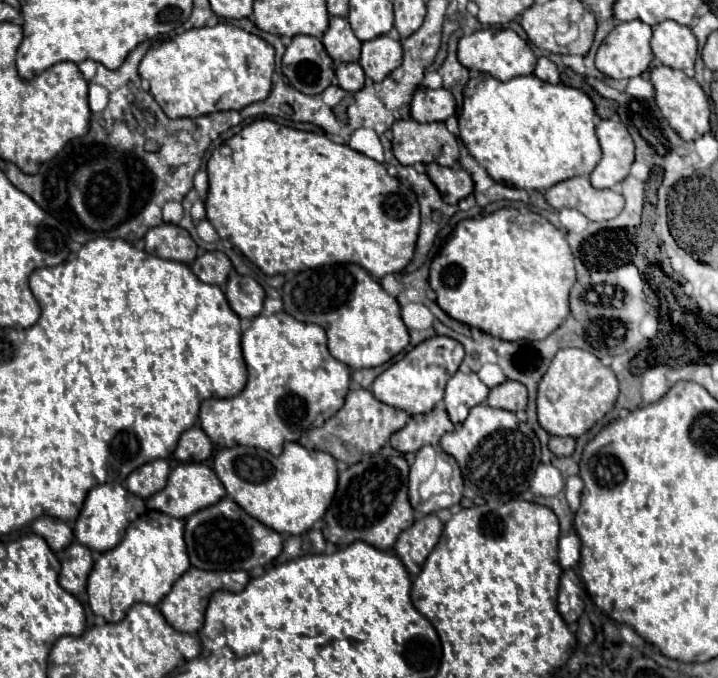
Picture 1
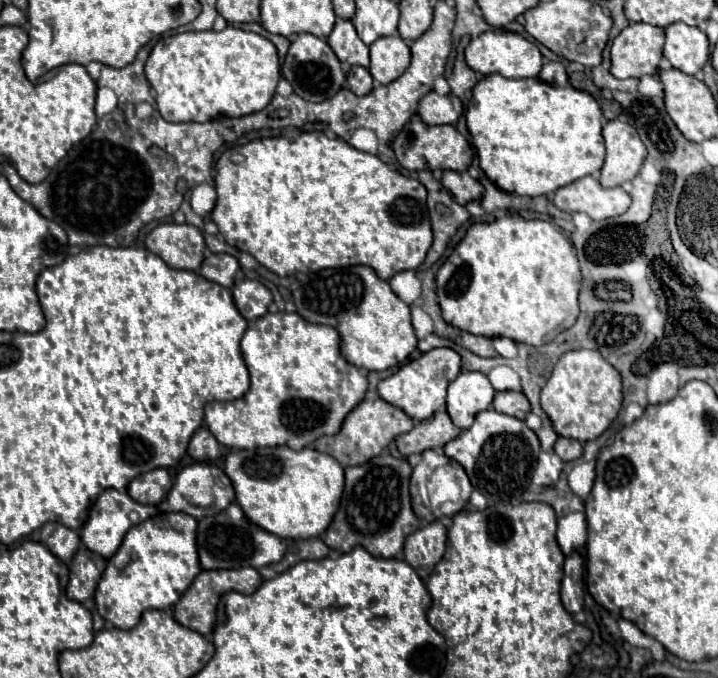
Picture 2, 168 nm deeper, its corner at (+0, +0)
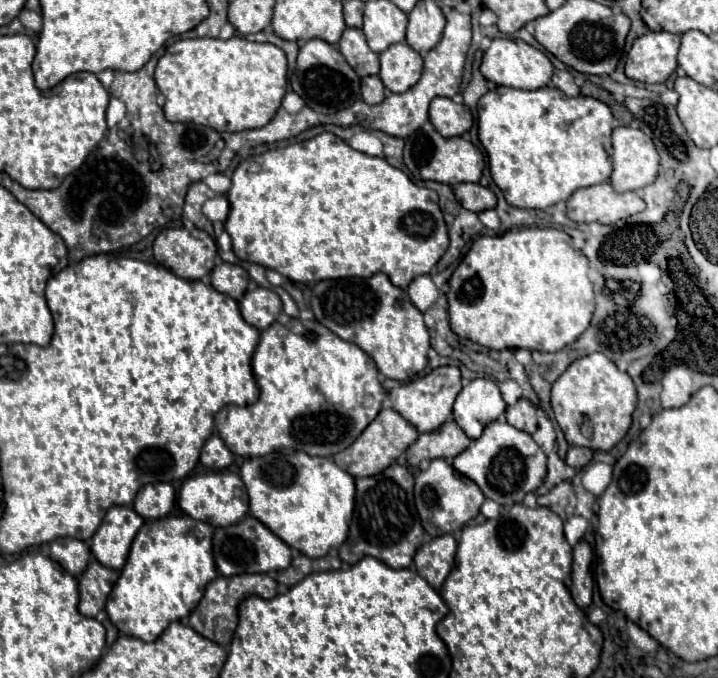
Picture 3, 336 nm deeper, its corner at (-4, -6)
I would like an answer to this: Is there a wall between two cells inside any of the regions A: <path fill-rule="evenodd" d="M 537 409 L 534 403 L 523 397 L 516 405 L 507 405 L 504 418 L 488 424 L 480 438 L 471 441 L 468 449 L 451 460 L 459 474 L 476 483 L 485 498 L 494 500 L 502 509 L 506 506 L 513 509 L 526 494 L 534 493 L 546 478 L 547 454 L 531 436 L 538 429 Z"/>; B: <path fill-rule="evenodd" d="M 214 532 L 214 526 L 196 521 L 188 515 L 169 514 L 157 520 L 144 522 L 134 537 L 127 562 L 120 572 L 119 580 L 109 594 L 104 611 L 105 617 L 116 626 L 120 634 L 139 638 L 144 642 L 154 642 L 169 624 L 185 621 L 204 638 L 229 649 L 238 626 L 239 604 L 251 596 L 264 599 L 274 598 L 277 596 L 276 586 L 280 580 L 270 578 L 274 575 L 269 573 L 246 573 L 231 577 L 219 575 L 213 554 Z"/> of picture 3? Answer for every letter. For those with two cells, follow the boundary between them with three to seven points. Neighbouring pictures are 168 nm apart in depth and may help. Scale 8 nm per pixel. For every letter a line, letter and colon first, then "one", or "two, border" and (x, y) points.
A: two, border (503, 418), (515, 427), (530, 434)
B: two, border (218, 574), (205, 588), (203, 595), (186, 621)

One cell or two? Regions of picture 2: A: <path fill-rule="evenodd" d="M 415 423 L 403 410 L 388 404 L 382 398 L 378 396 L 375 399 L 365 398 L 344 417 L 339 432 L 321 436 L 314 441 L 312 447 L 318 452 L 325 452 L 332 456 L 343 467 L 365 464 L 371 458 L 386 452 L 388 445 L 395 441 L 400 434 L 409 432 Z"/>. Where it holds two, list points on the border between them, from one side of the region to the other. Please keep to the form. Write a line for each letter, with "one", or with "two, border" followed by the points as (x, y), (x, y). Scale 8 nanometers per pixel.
A: one

